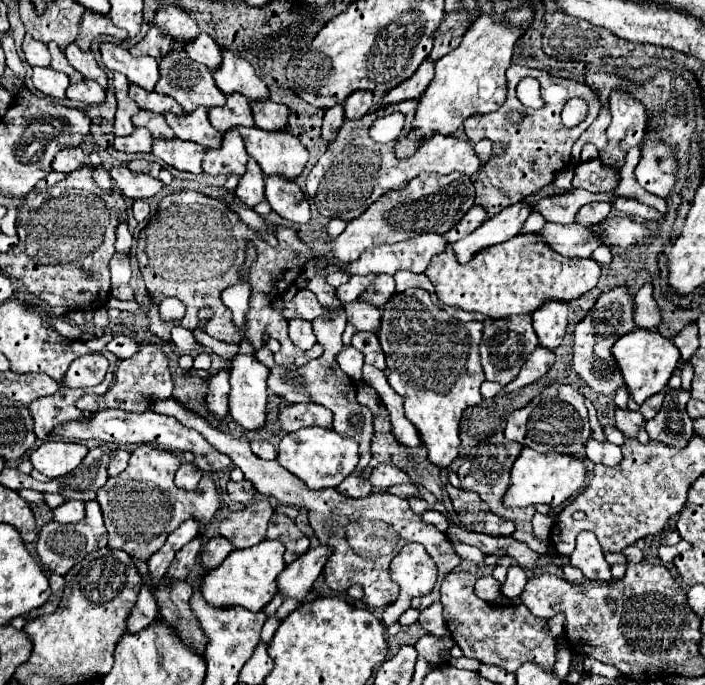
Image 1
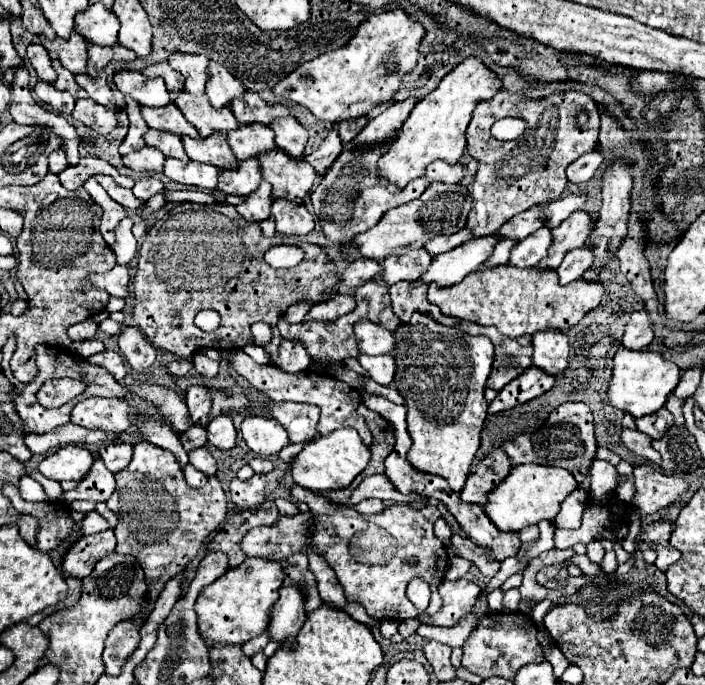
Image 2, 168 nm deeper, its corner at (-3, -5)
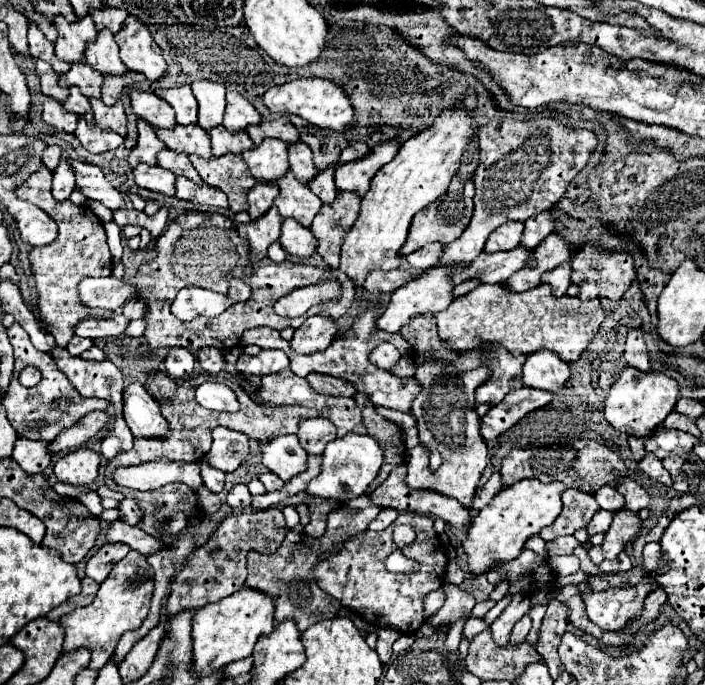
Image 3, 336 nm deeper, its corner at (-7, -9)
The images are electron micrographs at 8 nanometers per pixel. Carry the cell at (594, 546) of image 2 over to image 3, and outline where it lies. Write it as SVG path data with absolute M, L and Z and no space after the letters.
M632 511L616 513L614 521L604 537L604 543L602 543L604 557L616 559L618 553L624 551L624 547L628 543L632 543L632 539L636 539L636 535L640 535L642 529L644 529L644 523L638 517L638 513L632 513Z

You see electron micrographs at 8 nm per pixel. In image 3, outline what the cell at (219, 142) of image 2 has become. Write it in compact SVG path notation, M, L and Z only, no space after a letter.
M224 155L224 157L212 157L212 159L202 159L202 157L190 157L192 165L200 173L202 181L210 187L216 187L226 193L230 211L240 213L248 211L248 189L256 185L256 179L252 173L248 173L248 165L240 155Z

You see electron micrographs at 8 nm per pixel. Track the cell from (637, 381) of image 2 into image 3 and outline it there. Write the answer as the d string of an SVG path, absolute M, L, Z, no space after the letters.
M626 367L604 401L604 419L624 435L650 437L662 425L666 415L674 409L676 399L678 399L678 383L674 379L658 371L642 373L638 369Z

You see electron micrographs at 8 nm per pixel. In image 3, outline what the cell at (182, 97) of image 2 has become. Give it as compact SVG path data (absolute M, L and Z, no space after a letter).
M222 125L210 131L212 137L212 153L214 157L222 157L226 153L244 153L244 149L254 149L256 145L248 137L248 133L228 133Z

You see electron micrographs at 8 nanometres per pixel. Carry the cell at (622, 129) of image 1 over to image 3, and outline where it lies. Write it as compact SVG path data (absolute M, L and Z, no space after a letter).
M586 245L580 253L576 253L570 261L572 265L572 285L580 287L578 297L582 301L588 299L612 299L612 301L620 301L624 297L624 293L628 291L632 279L634 279L634 265L632 265L632 257L628 253L616 253L616 251L602 251L598 247Z

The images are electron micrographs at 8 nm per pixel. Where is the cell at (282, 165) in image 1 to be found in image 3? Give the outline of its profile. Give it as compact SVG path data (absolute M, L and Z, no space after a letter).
M288 171L278 179L280 195L276 199L276 209L282 217L292 217L302 227L310 227L314 215L320 211L322 201Z

